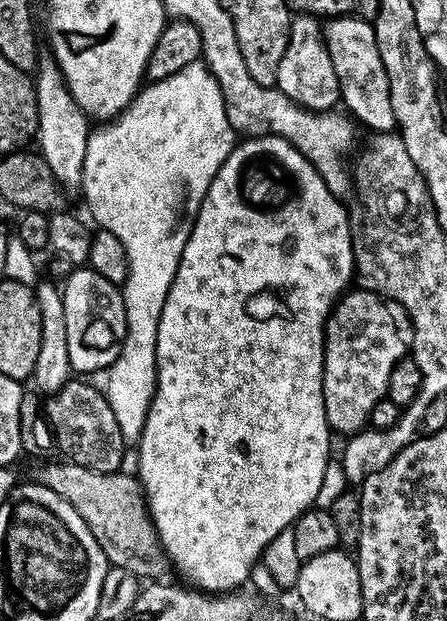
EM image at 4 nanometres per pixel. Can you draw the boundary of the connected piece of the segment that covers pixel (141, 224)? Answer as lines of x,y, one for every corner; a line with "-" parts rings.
202,62
191,63
147,86
136,94
118,117
100,124
96,131
94,128
88,134
81,188
81,195
87,198
87,207
99,222
98,226
114,233
127,254
127,279
121,284
127,332
116,359
105,371
109,409
113,409
113,417
117,417
121,437
127,445
138,444
155,396
157,325
161,321
165,297
179,268
181,253
217,169
221,169
225,157
229,157
231,150
237,146
237,135
227,120
221,89

